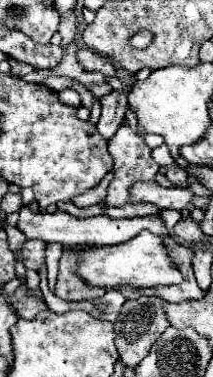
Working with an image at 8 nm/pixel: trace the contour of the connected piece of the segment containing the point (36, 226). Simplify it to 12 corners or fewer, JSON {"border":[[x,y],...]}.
{"border":[[19,211],[27,239],[105,247],[151,231],[169,237],[157,215],[77,219],[65,211]]}

